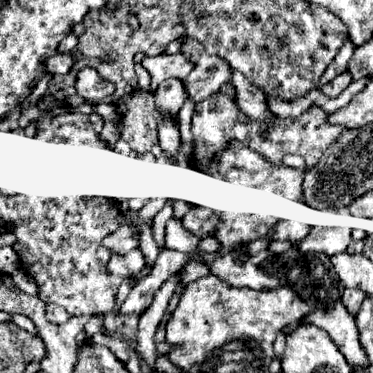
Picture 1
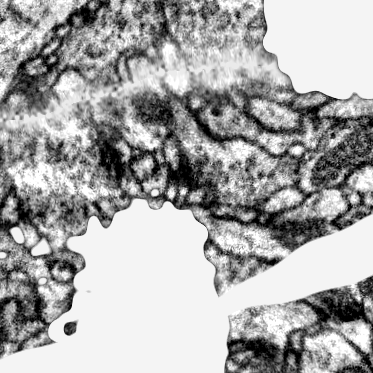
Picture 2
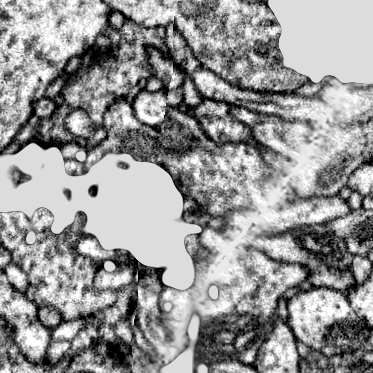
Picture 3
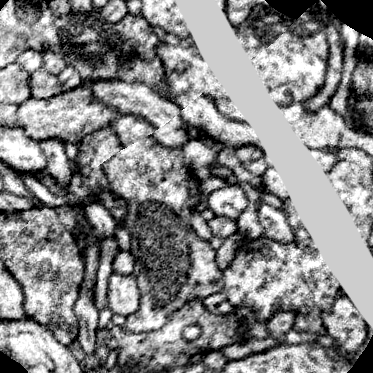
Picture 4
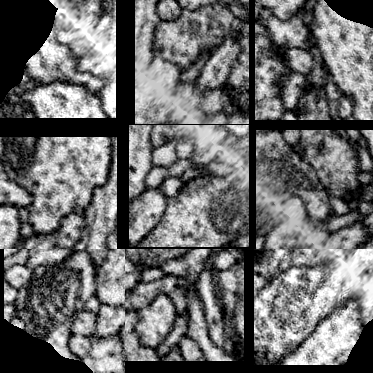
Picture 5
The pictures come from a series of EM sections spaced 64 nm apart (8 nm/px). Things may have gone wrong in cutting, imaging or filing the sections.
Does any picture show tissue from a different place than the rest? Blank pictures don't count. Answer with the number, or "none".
none

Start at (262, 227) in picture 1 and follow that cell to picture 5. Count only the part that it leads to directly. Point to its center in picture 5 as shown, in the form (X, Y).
(207, 212)

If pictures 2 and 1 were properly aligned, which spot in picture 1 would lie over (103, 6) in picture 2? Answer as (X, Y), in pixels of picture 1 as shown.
(119, 10)

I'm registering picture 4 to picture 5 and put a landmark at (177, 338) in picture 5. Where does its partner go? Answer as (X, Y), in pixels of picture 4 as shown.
(5, 169)

